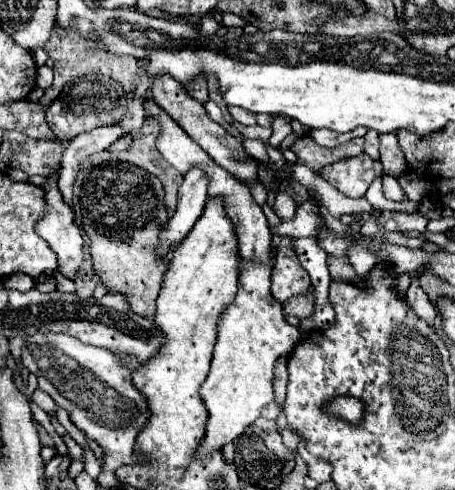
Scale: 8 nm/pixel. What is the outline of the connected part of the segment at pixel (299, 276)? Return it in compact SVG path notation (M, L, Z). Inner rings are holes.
M283 236L283 244L275 252L277 264L273 268L271 292L279 302L285 302L291 296L307 294L311 290L311 280L307 276L307 270L299 264L295 252L291 252L291 240L293 238Z

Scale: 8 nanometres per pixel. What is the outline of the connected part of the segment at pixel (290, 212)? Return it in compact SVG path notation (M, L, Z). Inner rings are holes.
M279 192L279 194L275 196L273 210L275 210L275 214L277 214L279 218L283 218L283 220L291 220L291 218L295 216L295 208L297 208L297 204L295 204L295 200L293 200L289 194Z

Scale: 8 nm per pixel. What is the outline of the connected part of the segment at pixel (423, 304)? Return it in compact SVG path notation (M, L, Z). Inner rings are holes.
M417 278L411 282L411 286L407 290L407 304L413 306L415 312L419 312L419 316L423 316L423 320L427 320L431 326L435 324L437 308L429 300L429 296L423 292L423 288L419 286L419 280Z

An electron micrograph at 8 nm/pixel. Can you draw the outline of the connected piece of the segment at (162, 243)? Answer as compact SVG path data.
M193 168L185 174L179 188L177 210L159 234L159 246L155 250L159 258L167 258L169 252L177 248L177 244L191 232L195 222L201 218L207 202L207 184L207 174L201 168Z

